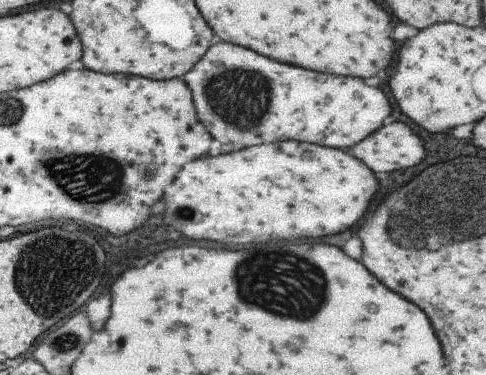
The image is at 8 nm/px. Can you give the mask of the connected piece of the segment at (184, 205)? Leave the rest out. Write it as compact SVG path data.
M287 142L287 144L263 144L263 146L255 146L255 148L247 148L241 152L231 152L225 156L215 156L215 158L205 158L203 160L203 174L199 170L197 164L197 176L189 176L187 184L181 188L179 180L175 180L173 188L167 190L167 218L165 222L175 226L177 230L181 230L185 236L193 238L193 240L215 240L221 244L229 244L229 246L245 246L245 244L253 244L253 242L271 242L271 240L299 240L299 238L321 238L321 236L331 236L337 234L341 230L351 228L367 210L369 200L373 198L373 194L377 192L377 180L373 176L373 172L363 166L363 162L355 160L351 154L343 152L343 150L333 150L333 148L323 148L323 146L313 146L313 144L299 144L299 142Z

